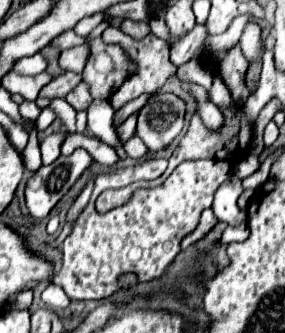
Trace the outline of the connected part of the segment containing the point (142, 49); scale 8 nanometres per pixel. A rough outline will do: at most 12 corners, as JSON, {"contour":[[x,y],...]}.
{"contour":[[108,26],[104,42],[118,44],[136,72],[108,102],[120,110],[144,92],[160,90],[178,68],[170,44],[148,34],[136,42]]}

